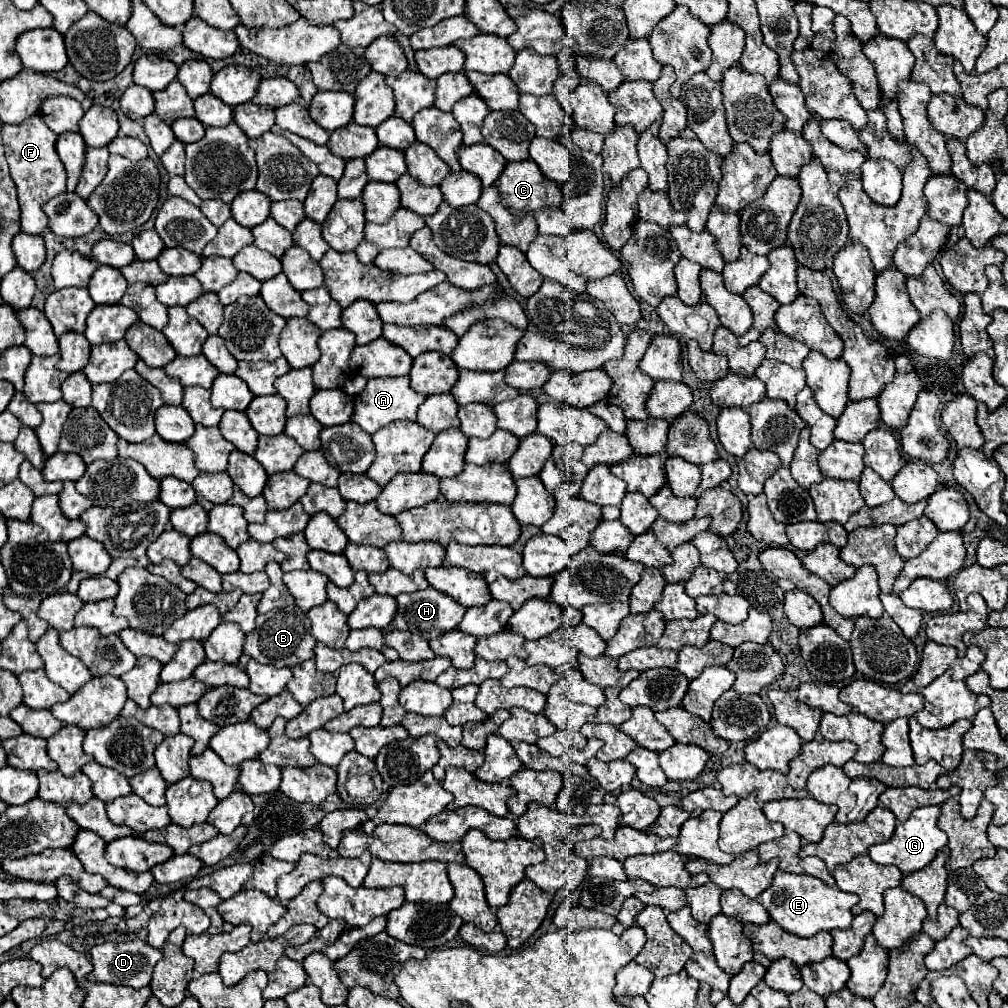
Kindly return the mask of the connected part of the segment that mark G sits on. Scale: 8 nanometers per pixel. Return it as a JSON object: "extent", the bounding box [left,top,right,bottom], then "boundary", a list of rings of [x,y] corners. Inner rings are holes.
{"extent":[867,807,947,875],"boundary":[[[919,807],[919,809],[915,809],[915,813],[911,813],[911,817],[907,821],[897,825],[897,829],[895,829],[895,833],[889,841],[873,845],[867,851],[869,857],[879,865],[899,867],[903,875],[909,875],[911,871],[923,869],[937,855],[937,851],[947,845],[947,835],[937,827],[937,817],[939,817],[939,807]]]}

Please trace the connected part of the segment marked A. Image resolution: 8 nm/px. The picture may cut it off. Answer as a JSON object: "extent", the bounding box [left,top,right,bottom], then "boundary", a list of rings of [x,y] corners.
{"extent":[351,377,425,433],"boundary":[[[385,377],[385,379],[369,379],[363,393],[359,393],[355,397],[355,413],[351,415],[351,421],[357,423],[363,431],[367,433],[375,433],[381,427],[393,423],[393,421],[415,421],[417,419],[417,409],[419,405],[425,401],[423,393],[415,393],[415,389],[411,389],[411,381],[409,377]]]}

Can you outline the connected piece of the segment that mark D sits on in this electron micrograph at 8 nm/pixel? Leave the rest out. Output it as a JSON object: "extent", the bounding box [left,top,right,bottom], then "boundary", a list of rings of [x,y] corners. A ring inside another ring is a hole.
{"extent":[87,941,161,989],"boundary":[[[107,941],[101,945],[95,945],[95,949],[89,951],[91,961],[93,961],[93,971],[87,975],[91,981],[101,981],[101,983],[113,983],[113,985],[129,985],[133,989],[147,987],[151,983],[153,967],[161,959],[161,951],[153,949],[145,941]]]}

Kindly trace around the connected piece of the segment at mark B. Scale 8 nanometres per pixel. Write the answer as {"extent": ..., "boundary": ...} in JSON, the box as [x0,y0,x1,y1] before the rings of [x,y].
{"extent":[245,607,317,667],"boundary":[[[297,607],[273,609],[265,615],[257,617],[257,627],[253,633],[245,635],[245,653],[249,653],[255,661],[273,665],[273,667],[295,667],[313,657],[313,647],[317,641],[311,635],[311,625],[307,615]]]}

